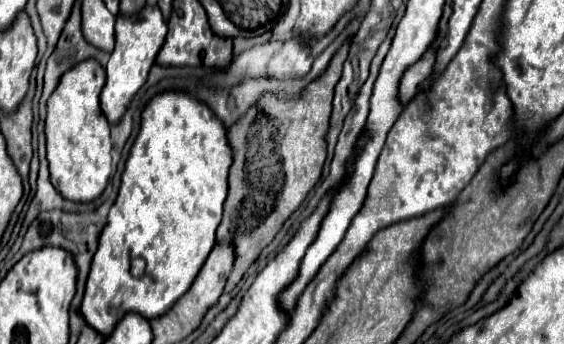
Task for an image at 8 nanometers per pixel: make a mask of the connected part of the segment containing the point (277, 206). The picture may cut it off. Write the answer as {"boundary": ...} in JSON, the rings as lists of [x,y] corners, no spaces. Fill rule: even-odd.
{"boundary":[[[349,43],[335,53],[329,69],[317,81],[309,83],[295,101],[277,101],[273,95],[265,95],[229,129],[227,139],[233,151],[233,163],[229,169],[229,195],[223,207],[223,221],[217,227],[217,243],[233,243],[235,249],[235,267],[225,293],[243,279],[245,271],[257,261],[259,253],[275,239],[283,223],[319,181],[327,157],[323,135],[327,133],[333,89],[341,77],[347,49]]]}

